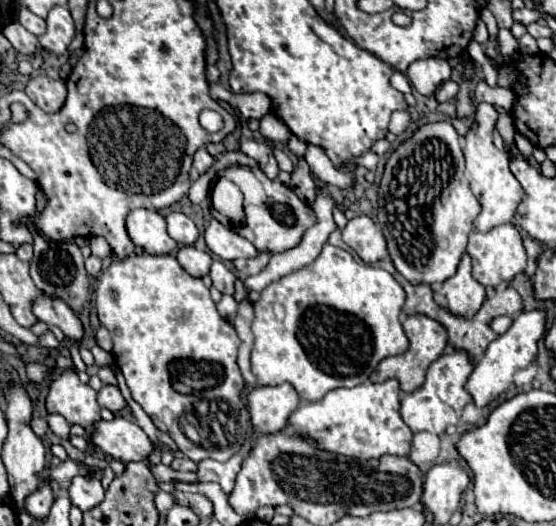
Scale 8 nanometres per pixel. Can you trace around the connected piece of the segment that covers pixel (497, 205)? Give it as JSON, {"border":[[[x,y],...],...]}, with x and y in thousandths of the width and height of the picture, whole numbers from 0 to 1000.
{"border":[[[845,181],[845,188],[849,188],[849,200],[856,207],[856,234],[835,257],[838,340],[845,348],[849,367],[860,375],[860,382],[867,390],[863,409],[853,416],[853,432],[860,439],[874,443],[885,432],[921,424],[924,401],[928,401],[932,386],[942,378],[942,359],[935,359],[935,348],[928,344],[928,337],[914,321],[914,298],[903,287],[896,287],[885,272],[885,249],[892,241],[896,215],[888,211],[888,203],[881,196],[856,196],[853,181]]]}

